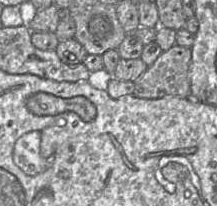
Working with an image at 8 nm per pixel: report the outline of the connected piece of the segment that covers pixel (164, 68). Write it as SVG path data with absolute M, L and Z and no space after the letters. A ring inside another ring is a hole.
M175 44L162 51L153 64L134 81L133 95L157 99L164 96L190 98L191 48Z

